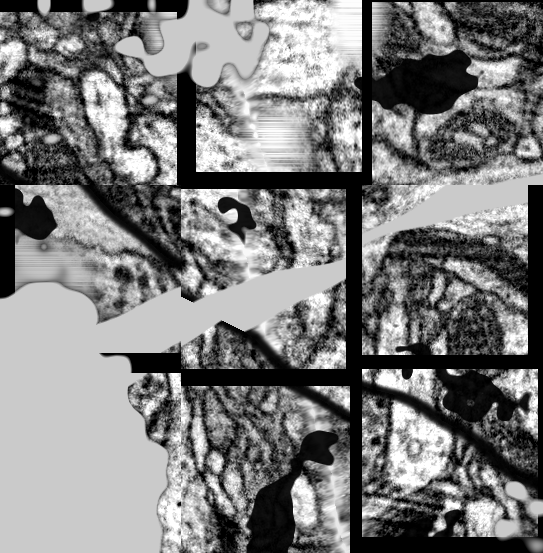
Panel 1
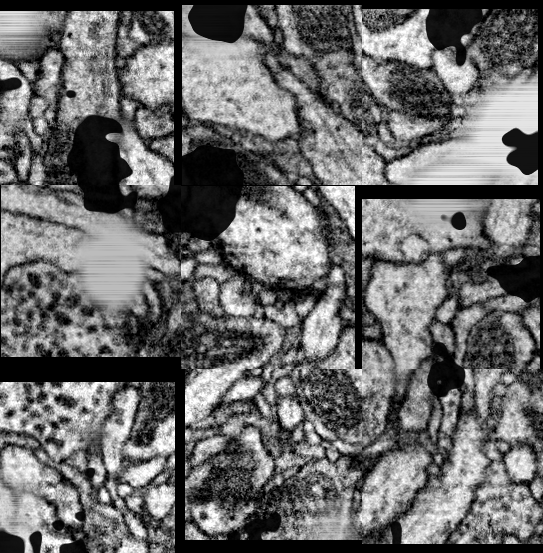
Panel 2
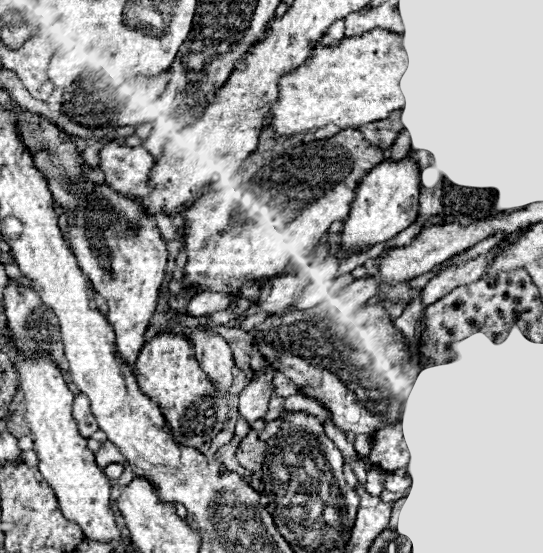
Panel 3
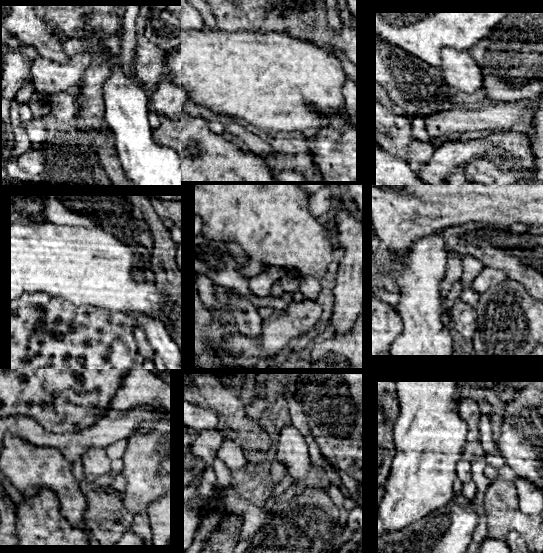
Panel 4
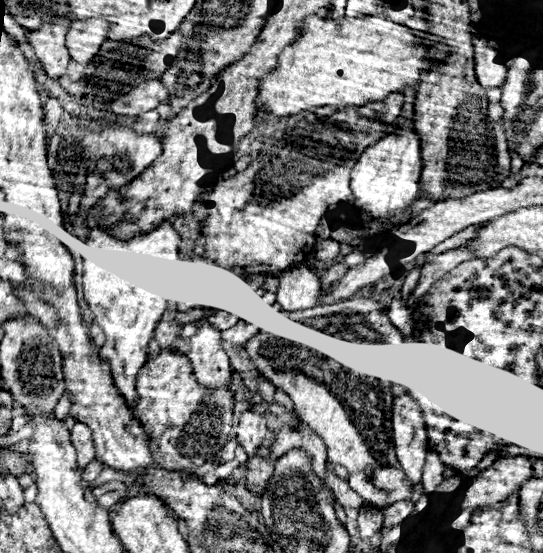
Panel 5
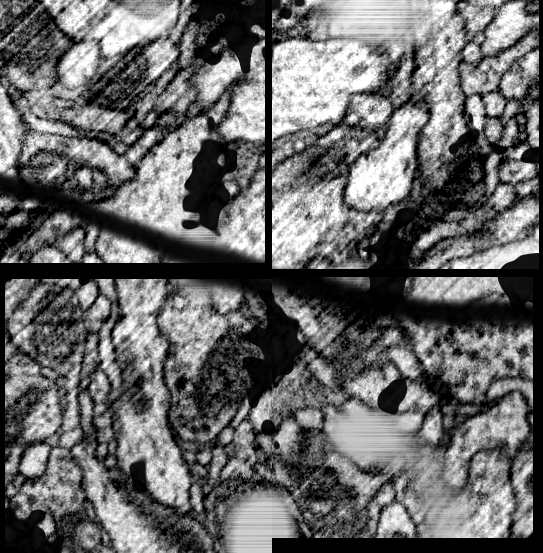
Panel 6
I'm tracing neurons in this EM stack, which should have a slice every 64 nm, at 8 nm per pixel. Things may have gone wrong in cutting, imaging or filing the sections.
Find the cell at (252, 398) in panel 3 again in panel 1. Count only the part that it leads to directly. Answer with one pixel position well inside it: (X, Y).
(298, 497)

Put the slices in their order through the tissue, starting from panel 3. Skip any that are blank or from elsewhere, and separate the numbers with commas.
3, 5, 2, 6, 4, 1

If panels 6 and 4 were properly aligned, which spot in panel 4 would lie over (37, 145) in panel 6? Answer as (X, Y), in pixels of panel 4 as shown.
(508, 148)

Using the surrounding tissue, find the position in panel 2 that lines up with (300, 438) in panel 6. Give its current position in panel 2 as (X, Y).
(238, 458)

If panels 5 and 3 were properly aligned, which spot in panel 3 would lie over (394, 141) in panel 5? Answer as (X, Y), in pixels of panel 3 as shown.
(395, 156)

